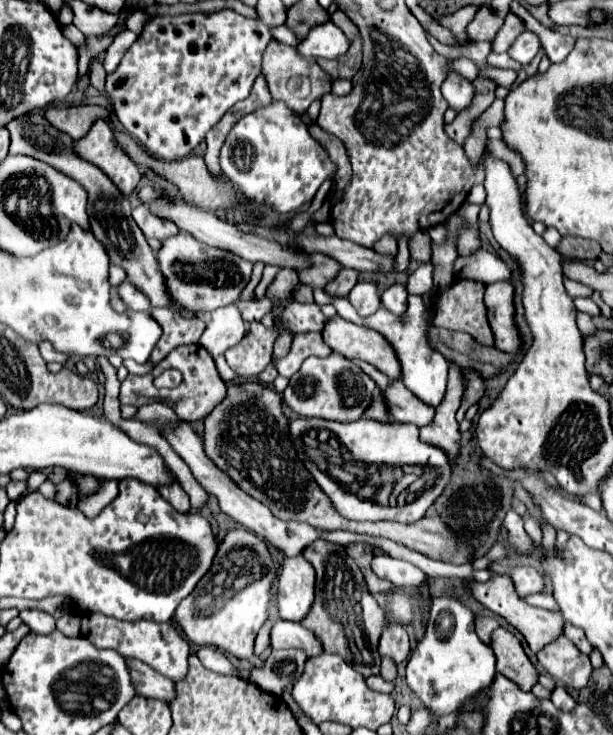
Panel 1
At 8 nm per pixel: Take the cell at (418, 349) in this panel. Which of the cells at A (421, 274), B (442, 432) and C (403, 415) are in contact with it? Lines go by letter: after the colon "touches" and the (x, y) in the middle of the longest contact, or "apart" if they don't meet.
A: touches (416, 294)
B: touches (446, 387)
C: touches (415, 395)

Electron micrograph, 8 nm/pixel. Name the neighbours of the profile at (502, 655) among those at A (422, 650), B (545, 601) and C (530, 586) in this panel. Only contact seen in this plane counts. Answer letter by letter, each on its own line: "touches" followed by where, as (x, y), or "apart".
A: touches (494, 657)
B: apart
C: apart

